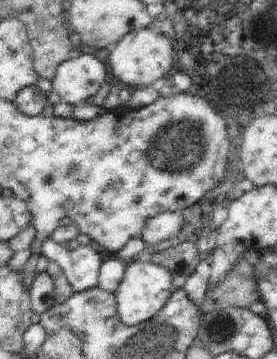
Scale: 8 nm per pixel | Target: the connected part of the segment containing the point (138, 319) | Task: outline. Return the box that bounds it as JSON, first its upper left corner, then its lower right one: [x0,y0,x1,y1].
[115,260,176,326]

